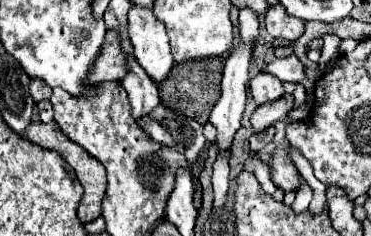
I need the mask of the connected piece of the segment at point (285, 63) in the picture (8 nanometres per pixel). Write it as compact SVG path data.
M289 55L285 59L273 59L267 67L267 73L275 75L281 81L291 81L291 83L299 83L307 89L307 93L311 93L315 89L315 81L311 81L305 73L305 65L301 63L301 59L297 55Z

